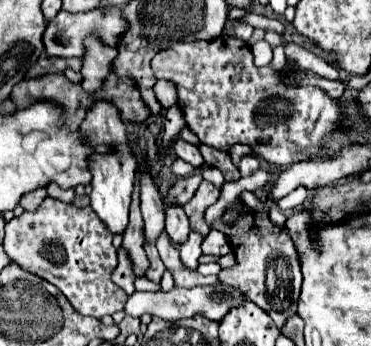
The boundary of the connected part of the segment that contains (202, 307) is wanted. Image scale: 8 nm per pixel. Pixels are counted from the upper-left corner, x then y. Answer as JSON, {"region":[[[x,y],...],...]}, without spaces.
{"region":[[[215,283],[215,285],[207,285],[207,287],[193,287],[193,289],[173,289],[169,293],[165,291],[157,291],[157,293],[139,293],[135,291],[125,305],[125,313],[131,317],[141,317],[143,313],[161,317],[165,321],[179,321],[185,317],[193,317],[195,313],[203,313],[205,317],[213,319],[213,321],[221,321],[221,317],[225,317],[225,313],[233,307],[239,305],[243,301],[243,293],[239,293],[237,289],[233,289],[231,285],[223,285],[223,283]]]}

